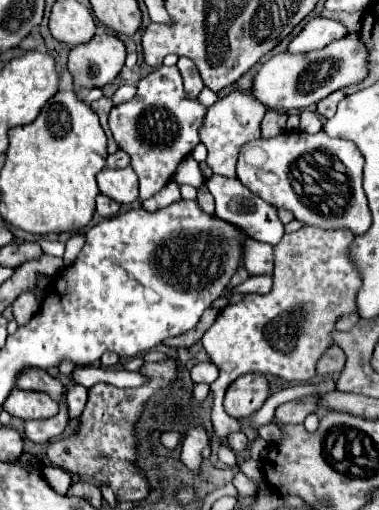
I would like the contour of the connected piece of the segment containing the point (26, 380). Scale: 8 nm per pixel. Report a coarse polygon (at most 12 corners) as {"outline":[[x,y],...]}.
{"outline":[[26,369],[16,387],[48,393],[58,403],[66,387],[42,369]]}

